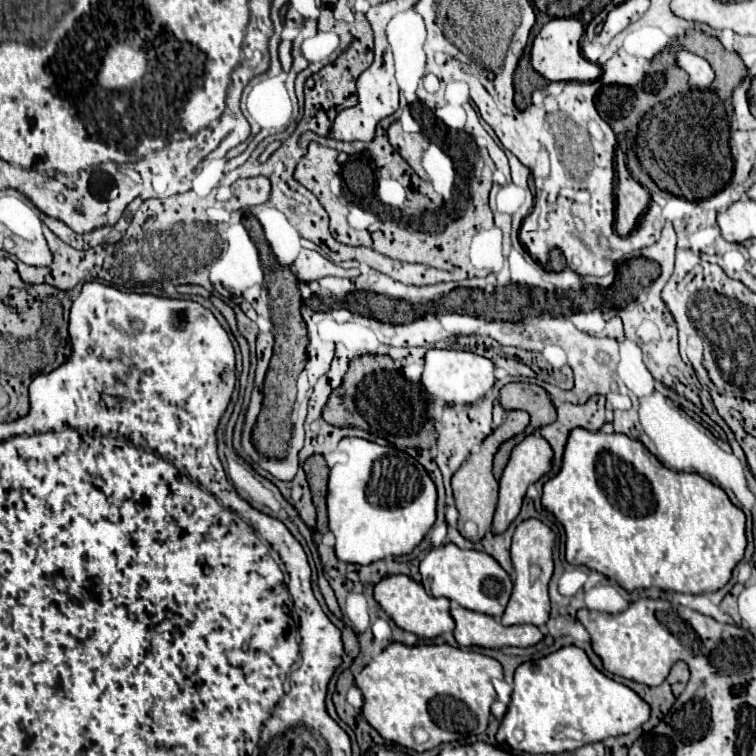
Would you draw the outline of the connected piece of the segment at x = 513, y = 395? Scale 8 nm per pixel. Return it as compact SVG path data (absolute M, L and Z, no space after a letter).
M510 382L500 390L500 404L504 410L526 410L530 414L530 428L538 430L556 420L556 408L550 394L530 382Z

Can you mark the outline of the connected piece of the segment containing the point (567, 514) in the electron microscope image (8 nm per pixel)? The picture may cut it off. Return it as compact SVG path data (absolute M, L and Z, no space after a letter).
M574 428L568 436L568 442L564 446L564 456L562 456L562 466L560 472L550 478L544 484L544 494L542 494L542 508L552 512L556 520L566 528L566 560L572 566L586 566L590 570L596 570L604 574L608 580L620 584L626 592L634 592L640 588L660 588L660 590L674 590L674 592L686 592L686 594L702 594L702 592L716 592L718 588L726 586L730 580L732 568L742 560L744 548L746 548L746 516L740 508L736 508L726 492L712 484L710 480L702 478L700 474L688 474L688 472L676 472L666 468L654 454L648 452L648 448L634 438L628 438L626 434L604 434L604 432L588 432L584 428Z

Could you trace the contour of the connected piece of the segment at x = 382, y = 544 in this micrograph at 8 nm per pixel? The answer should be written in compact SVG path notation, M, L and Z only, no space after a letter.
M342 438L338 462L330 468L326 495L328 522L336 536L336 556L352 564L370 564L392 554L412 552L436 520L436 486L424 466L394 446L380 446L364 438Z

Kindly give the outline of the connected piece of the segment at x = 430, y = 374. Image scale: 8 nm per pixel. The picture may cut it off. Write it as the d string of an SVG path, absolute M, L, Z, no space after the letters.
M428 350L422 384L432 398L440 398L450 404L472 404L494 386L494 364L488 358L472 352Z

